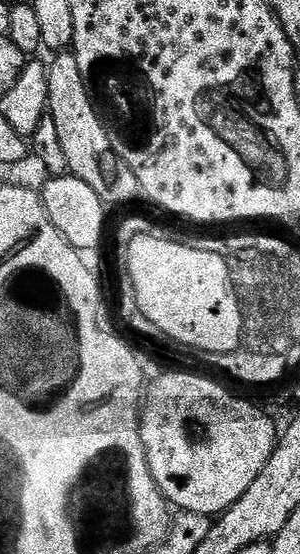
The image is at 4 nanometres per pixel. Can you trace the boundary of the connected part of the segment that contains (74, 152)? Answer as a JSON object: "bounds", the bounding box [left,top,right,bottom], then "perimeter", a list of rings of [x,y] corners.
{"bounds":[47,53,140,205],"perimeter":[[[59,53],[50,60],[47,76],[49,77],[49,101],[47,110],[53,124],[57,127],[61,150],[65,153],[65,161],[70,174],[75,175],[89,189],[97,193],[102,202],[111,205],[121,205],[138,198],[140,194],[137,177],[111,148],[109,137],[89,101],[89,93],[85,89],[85,81],[81,77],[81,69],[77,69],[74,54]]]}

